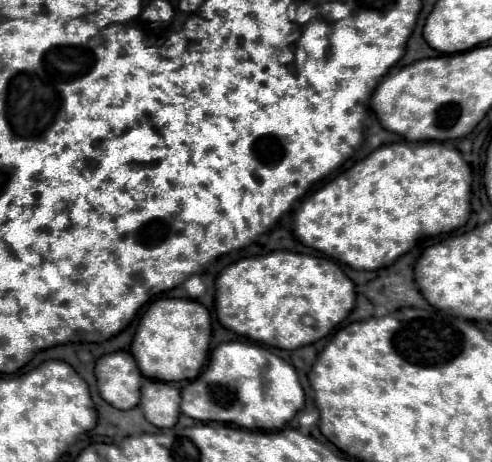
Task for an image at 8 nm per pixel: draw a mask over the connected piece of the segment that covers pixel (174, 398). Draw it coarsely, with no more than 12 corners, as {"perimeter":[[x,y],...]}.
{"perimeter":[[151,381],[139,407],[159,429],[179,421],[179,389]]}

